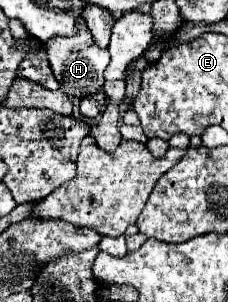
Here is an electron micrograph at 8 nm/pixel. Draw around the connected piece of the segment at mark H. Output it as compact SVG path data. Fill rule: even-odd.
M80 19L76 37L56 37L56 41L48 41L46 53L48 53L50 67L54 71L54 77L58 79L60 89L66 95L82 99L82 97L92 95L92 93L102 89L102 85L104 85L102 73L110 61L110 55L108 55L108 51L100 51L100 47L94 45L92 35L88 33L88 29L84 25L84 19Z

